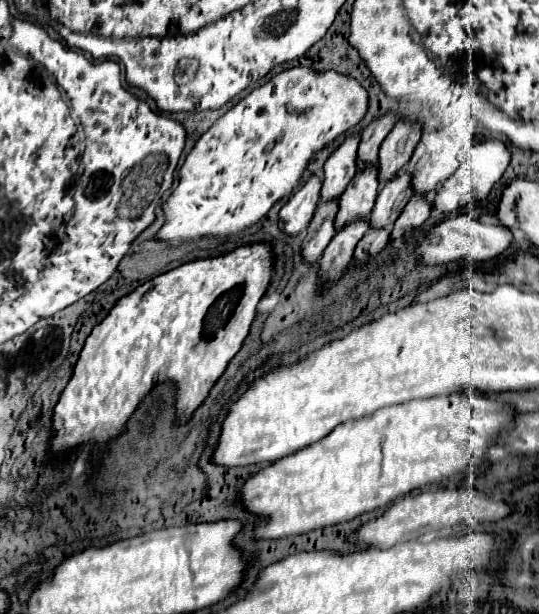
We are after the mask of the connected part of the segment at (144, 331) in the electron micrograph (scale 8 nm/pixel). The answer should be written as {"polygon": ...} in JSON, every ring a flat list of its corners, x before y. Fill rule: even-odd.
{"polygon":[[255,242,255,244,245,244,245,246,237,246,233,252,227,252,227,254,221,254,221,256,213,256,213,258,197,258,193,262,187,262,187,264,181,264,179,268,173,268,165,274,159,274,151,280,147,280,145,284,137,286,131,294,119,298,115,302,115,306,111,308,111,312,105,316,103,322,99,322,93,332,89,334,83,350,81,350,81,356,73,368,73,376,67,384,67,388,63,390,57,406,55,406,55,416,53,416,53,440,51,440,51,452,67,452,79,444,87,444,87,442,97,442,97,444,103,444,107,442,109,438,117,436,123,432,125,428,125,422,129,420,129,416,137,410,139,402,143,400,143,396,151,390,151,386,155,386,157,382,163,382,163,380,175,380,177,384,177,420,183,424,191,418,193,410,207,398,211,386,217,382,217,378,223,374,223,370,227,368,229,360,239,352,245,336,249,334,249,328,251,328,251,322,255,318,255,310,257,310,257,304,259,300,263,298,263,294,267,292,267,286,271,284,271,276,273,276,273,268,275,268,275,258,273,258,273,246,271,244,265,244,265,242]]}

